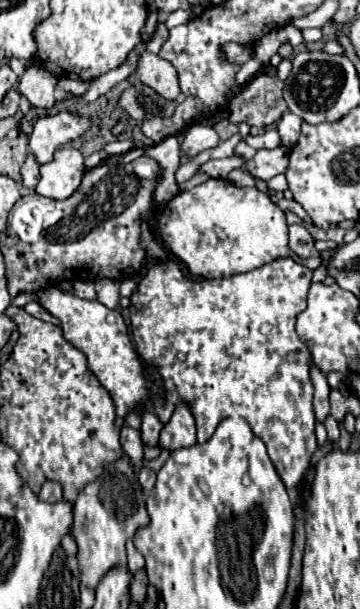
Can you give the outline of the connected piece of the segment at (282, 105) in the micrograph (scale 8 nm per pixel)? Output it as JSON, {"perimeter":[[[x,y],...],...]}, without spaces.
{"perimeter":[[[258,73],[244,89],[236,91],[236,95],[230,99],[230,121],[232,123],[242,123],[246,121],[248,125],[258,125],[258,127],[268,127],[276,123],[282,113],[288,109],[286,101],[282,99],[282,87],[278,85],[274,75],[268,73]]]}

